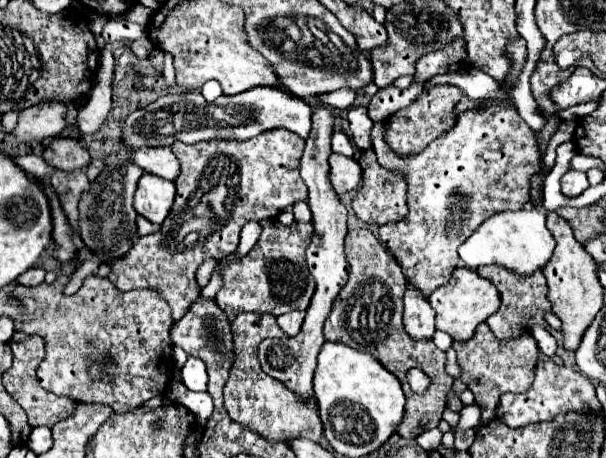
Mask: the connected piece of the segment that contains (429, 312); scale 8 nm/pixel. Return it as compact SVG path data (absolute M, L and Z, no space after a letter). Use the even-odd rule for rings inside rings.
M414 286L406 288L404 294L404 328L406 334L414 340L422 338L432 338L434 336L434 310L428 304L428 300L414 290Z

